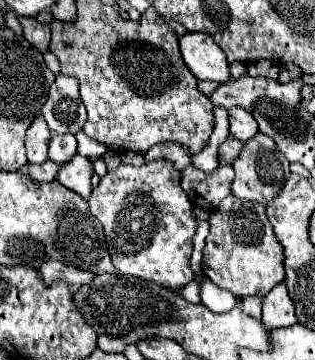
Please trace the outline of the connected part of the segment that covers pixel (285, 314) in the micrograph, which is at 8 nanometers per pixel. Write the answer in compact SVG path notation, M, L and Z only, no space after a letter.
M285 283L275 285L265 297L263 297L263 323L269 329L281 329L297 323L293 301L287 295Z

